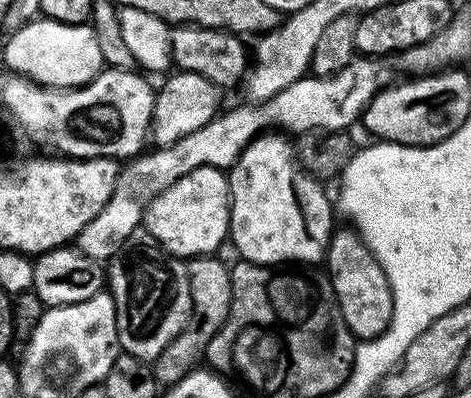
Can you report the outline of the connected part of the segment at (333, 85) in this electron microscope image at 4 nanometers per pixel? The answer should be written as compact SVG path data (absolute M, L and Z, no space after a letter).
M359 55L331 75L301 77L265 102L252 104L251 108L237 107L220 112L205 126L182 136L175 143L132 156L128 160L130 162L120 168L109 203L78 233L75 243L79 251L94 262L103 261L113 254L116 256L122 250L126 237L142 224L147 205L156 195L198 166L211 165L228 170L241 154L245 142L254 138L255 131L268 128L269 122L300 133L348 130L350 123L362 116L368 103L382 88L381 65L377 61L380 60Z

